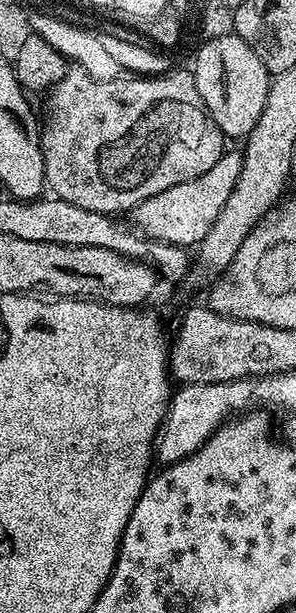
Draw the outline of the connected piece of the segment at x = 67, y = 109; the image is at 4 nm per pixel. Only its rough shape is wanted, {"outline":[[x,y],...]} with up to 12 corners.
{"outline":[[191,70],[47,92],[44,181],[115,216],[225,154]]}

